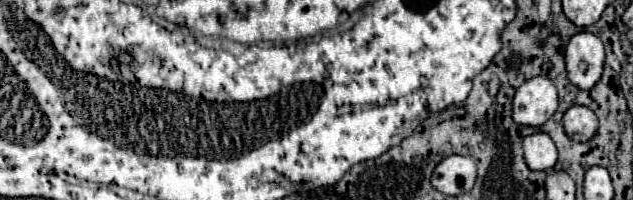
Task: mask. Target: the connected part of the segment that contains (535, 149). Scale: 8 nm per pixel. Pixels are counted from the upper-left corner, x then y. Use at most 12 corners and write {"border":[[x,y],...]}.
{"border":[[546,133],[522,141],[526,165],[548,171],[558,151]]}

